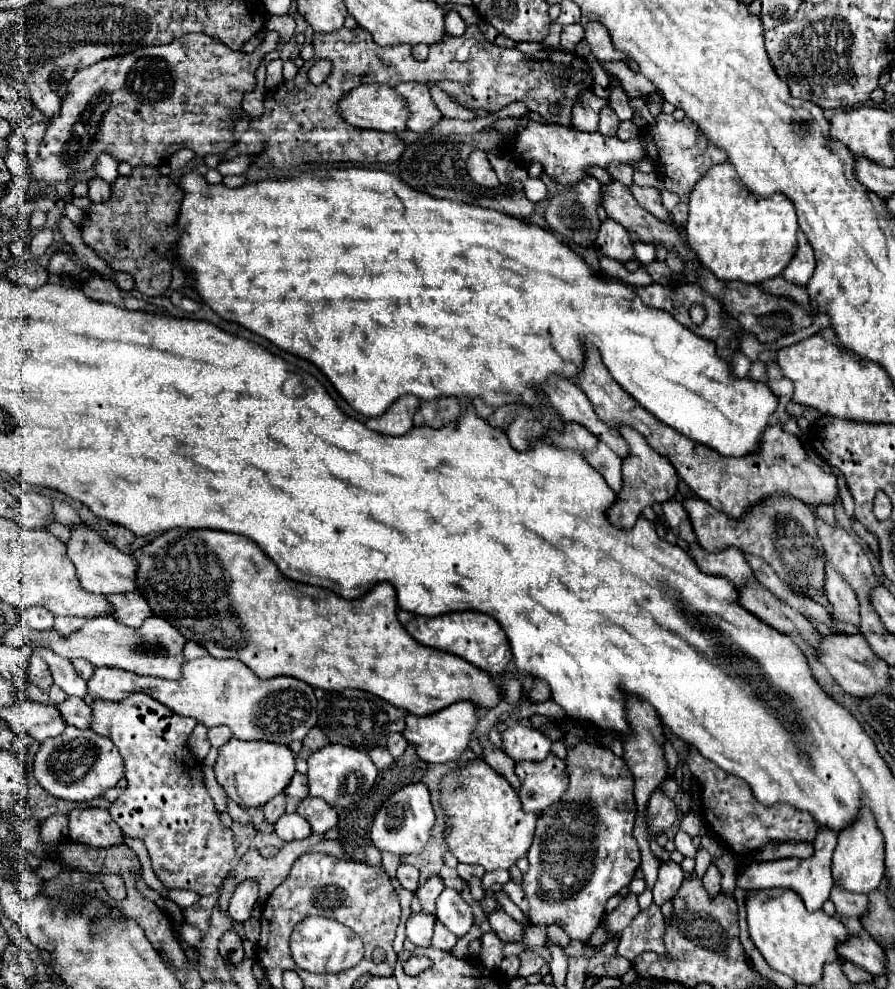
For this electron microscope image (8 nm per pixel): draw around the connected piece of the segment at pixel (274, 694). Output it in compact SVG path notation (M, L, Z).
M213 656L185 662L183 676L179 680L165 680L155 676L139 676L119 668L95 668L95 674L87 682L89 696L93 700L119 702L121 694L145 690L159 702L181 716L191 716L197 722L209 726L225 724L239 740L267 740L289 744L303 740L307 732L317 724L317 698L313 688L297 678L277 676L271 680L259 680L243 662L217 660Z

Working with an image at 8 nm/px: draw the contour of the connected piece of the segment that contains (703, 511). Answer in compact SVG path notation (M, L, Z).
M687 498L685 510L691 518L697 542L707 552L721 552L729 546L739 548L743 554L753 554L763 558L775 574L791 586L791 590L803 594L805 586L823 588L825 586L825 554L821 540L817 536L815 528L815 516L803 502L797 502L795 498L767 498L767 504L771 504L771 510L753 510L749 518L741 518L741 522L733 522L727 514L721 514L719 510L713 510L707 502L701 498Z

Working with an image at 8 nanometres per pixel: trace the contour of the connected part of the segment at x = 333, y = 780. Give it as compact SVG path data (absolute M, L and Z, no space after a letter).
M329 744L321 748L317 754L311 754L307 758L309 764L309 794L323 798L331 806L349 806L357 800L361 800L375 784L377 780L377 768L371 762L371 758L365 752L341 746L341 744Z

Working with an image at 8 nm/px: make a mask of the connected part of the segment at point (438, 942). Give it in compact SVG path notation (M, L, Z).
M439 920L435 922L435 936L433 936L433 946L439 950L451 950L457 944L459 936L449 932Z

